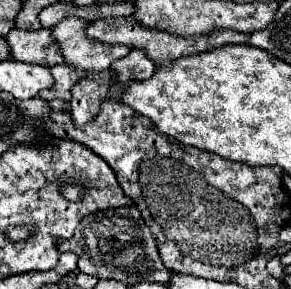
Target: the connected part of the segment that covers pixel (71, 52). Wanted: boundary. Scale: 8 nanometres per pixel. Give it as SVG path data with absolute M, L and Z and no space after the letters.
M69 17L51 29L51 37L57 43L63 55L63 63L69 69L81 73L99 73L105 71L115 59L121 59L131 51L125 45L105 45L87 41L85 27L85 21Z

